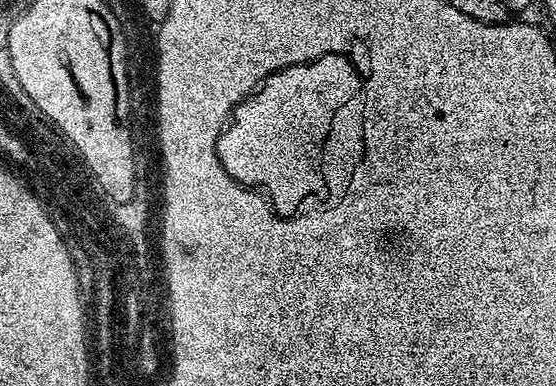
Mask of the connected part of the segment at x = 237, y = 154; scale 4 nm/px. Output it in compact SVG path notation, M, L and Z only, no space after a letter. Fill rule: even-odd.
M328 54L270 74L233 109L224 130L217 137L217 155L223 168L239 184L264 194L273 211L285 218L331 209L349 190L363 157L360 133L333 134L333 125L337 117L359 98L362 90L363 79L352 57L343 54Z

